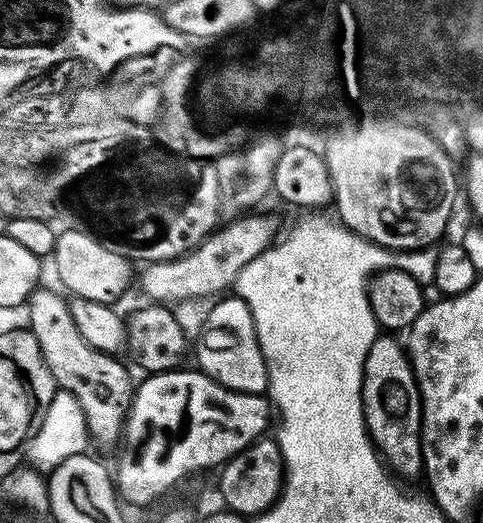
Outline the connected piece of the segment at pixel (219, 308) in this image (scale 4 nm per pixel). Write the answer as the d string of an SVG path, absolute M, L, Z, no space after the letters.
M239 298L217 299L213 309L203 318L200 341L194 344L199 371L234 392L263 393L268 386L268 368L264 365L264 355L260 353L260 343L256 340L254 318L246 302Z

